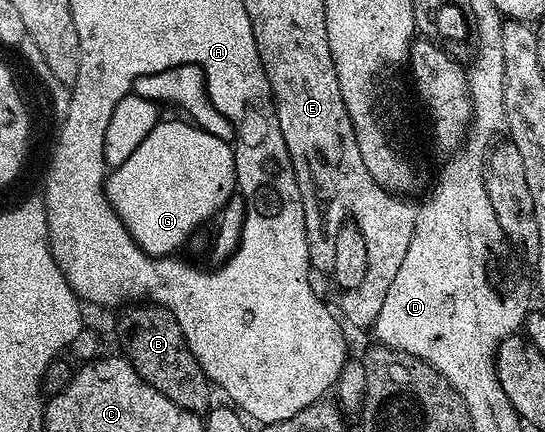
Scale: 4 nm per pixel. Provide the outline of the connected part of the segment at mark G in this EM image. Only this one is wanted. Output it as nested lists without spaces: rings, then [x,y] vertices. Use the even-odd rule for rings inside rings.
[[[159,120],[144,141],[125,159],[111,168],[104,182],[104,196],[124,223],[128,235],[150,257],[171,256],[209,217],[217,218],[234,196],[238,187],[238,172],[234,146],[229,141],[209,134],[198,124],[184,121]]]

